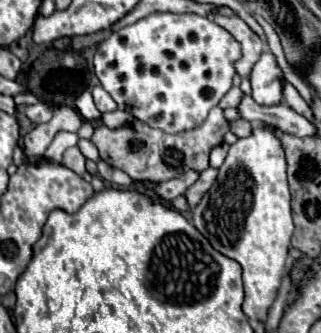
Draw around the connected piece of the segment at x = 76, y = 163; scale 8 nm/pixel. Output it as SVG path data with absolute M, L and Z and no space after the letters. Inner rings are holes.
M78 146L66 148L62 162L64 162L64 166L72 168L72 170L74 170L76 174L80 174L80 176L86 172L86 168L84 168L84 162L86 162L86 158L82 156L82 152L80 152L80 148L78 148Z

